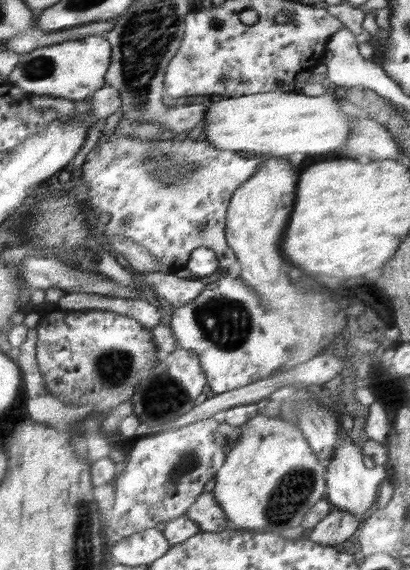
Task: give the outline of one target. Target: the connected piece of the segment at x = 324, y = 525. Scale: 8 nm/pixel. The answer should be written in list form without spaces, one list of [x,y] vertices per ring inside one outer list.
[[[333,507],[328,516],[325,516],[313,529],[307,531],[305,537],[312,543],[336,547],[336,544],[346,542],[356,532],[358,526],[360,522],[356,514]]]

